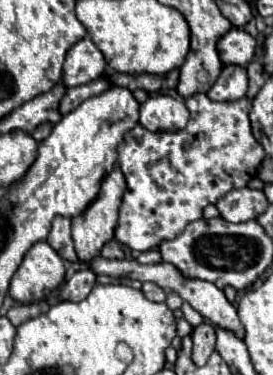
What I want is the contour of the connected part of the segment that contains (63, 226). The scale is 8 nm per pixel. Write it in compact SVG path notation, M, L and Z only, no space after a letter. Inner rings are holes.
M57 216L53 220L53 228L47 236L47 242L51 244L51 248L55 248L59 252L61 258L77 262L77 254L73 250L73 240L71 240L71 220L65 216Z

